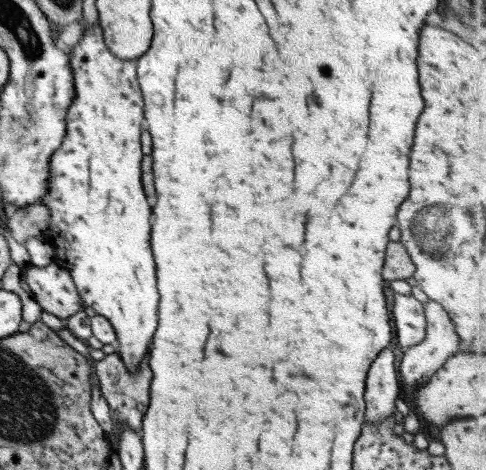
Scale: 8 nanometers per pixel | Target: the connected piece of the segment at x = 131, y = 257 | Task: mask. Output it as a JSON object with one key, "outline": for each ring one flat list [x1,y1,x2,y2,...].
{"outline":[[98,21,93,26,82,24,82,35,71,47,68,59,74,97,66,108,66,131,58,149,49,155,49,186,39,205,44,206,49,215,47,229,53,241,50,244,56,250,54,263,66,268,82,304,110,322,117,341,115,350,127,370,135,372,149,351,149,341,157,326,159,302,149,244,151,207,146,203,141,184,143,153,139,137,144,126,143,99,134,61,114,59,103,42]]}

